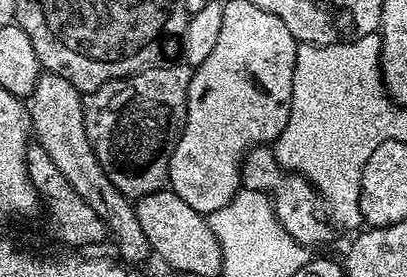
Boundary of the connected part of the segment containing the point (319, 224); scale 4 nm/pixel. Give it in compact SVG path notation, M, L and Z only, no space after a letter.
M268 145L254 146L242 158L241 185L246 190L268 194L276 218L297 243L315 248L315 245L323 244L330 238L330 223L327 221L323 200L316 187L301 175L282 169L276 160L276 153Z

